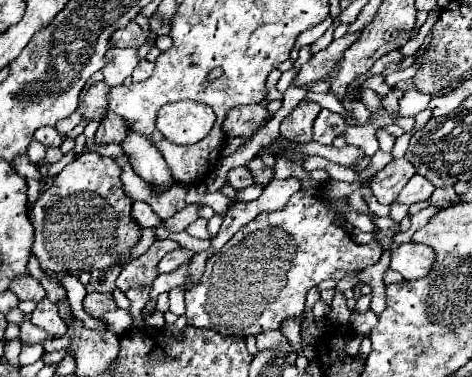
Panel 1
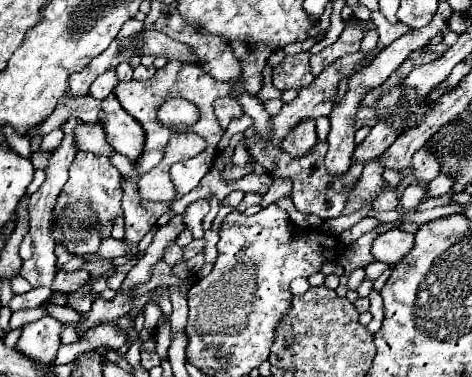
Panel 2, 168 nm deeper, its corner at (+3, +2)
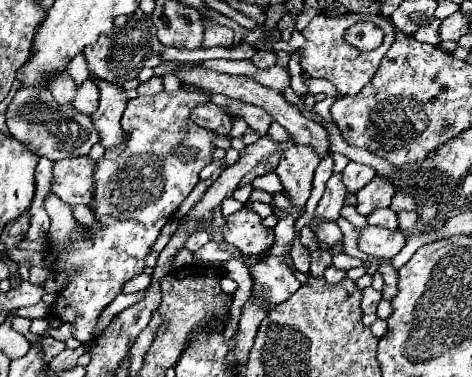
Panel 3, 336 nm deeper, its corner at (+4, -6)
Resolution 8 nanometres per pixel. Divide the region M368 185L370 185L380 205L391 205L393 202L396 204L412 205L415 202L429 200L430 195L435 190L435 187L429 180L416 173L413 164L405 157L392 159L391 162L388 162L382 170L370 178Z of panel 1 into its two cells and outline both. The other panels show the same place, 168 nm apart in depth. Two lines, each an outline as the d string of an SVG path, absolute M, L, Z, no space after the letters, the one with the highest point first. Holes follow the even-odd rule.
M407 158L392 159L370 178L368 185L380 205L391 205L414 174L416 170Z
M414 174L404 189L400 191L397 198L394 199L396 204L412 205L415 202L422 202L429 200L430 195L435 190L432 183L429 182L424 176Z

